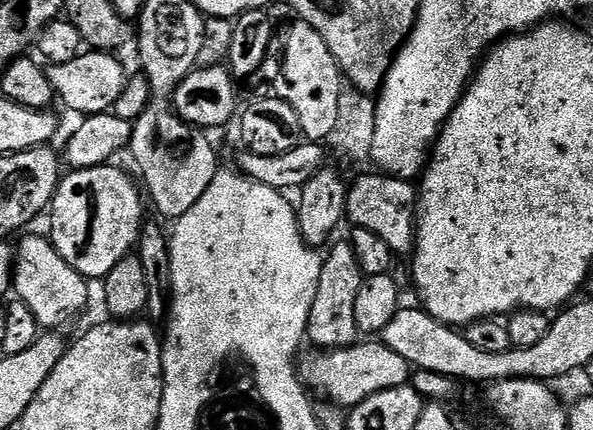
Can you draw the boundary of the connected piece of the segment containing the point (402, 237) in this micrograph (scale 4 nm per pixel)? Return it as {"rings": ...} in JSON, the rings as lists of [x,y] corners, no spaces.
{"rings":[[[365,173],[348,186],[349,198],[345,208],[348,220],[358,229],[370,229],[391,247],[394,254],[414,252],[417,244],[417,219],[419,216],[419,189],[413,181],[391,177],[387,173]]]}

